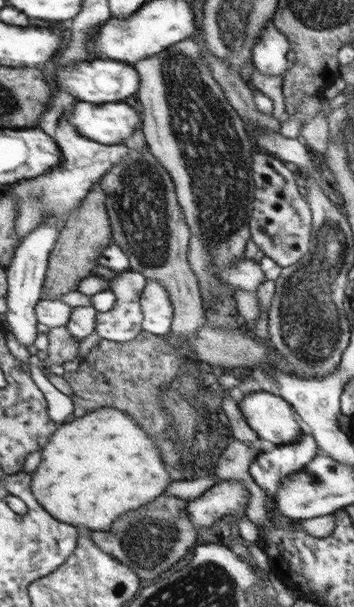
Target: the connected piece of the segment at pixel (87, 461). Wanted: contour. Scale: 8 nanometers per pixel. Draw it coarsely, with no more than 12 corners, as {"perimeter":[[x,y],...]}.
{"perimeter":[[125,410],[61,424],[33,491],[111,531],[173,483]]}

